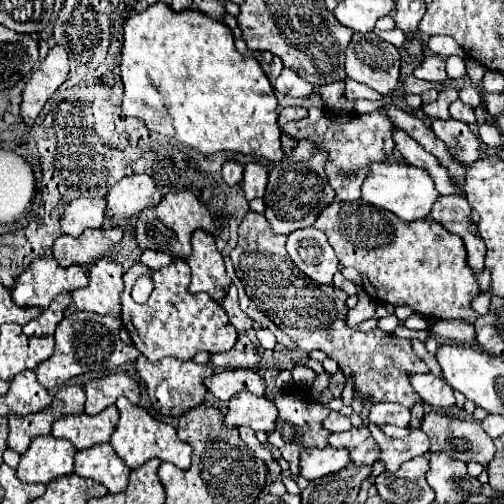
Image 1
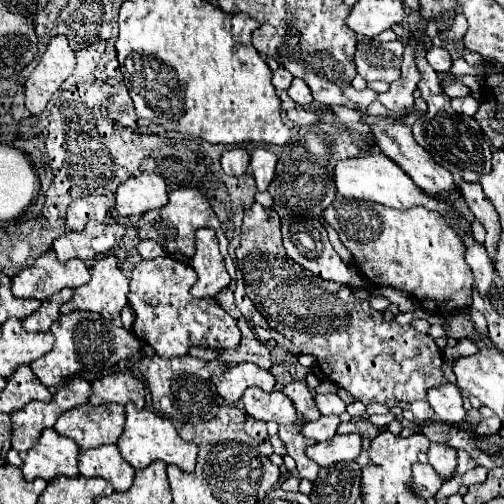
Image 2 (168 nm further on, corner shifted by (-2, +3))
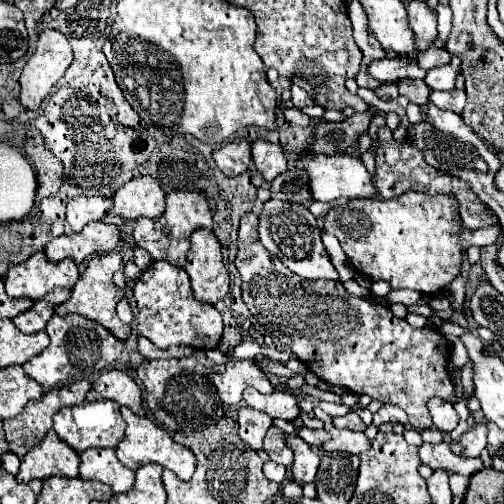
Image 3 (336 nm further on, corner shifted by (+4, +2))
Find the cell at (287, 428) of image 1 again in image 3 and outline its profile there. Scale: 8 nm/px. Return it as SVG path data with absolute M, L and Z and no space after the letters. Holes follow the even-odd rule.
M298 435L294 441L288 443L294 449L294 463L292 463L292 475L296 483L310 483L316 477L316 469L320 463L318 451L308 451L308 443L302 441Z

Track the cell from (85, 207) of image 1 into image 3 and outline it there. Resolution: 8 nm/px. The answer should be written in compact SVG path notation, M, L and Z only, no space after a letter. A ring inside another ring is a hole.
M74 197L68 201L66 223L72 231L82 231L82 227L90 221L100 221L112 209L112 197Z

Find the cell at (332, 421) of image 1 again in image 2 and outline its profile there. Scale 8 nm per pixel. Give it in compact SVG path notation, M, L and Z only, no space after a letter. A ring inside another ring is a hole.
M320 416L314 422L306 422L302 426L302 434L308 438L314 438L316 442L320 440L330 440L336 434L336 428L340 424L338 416Z

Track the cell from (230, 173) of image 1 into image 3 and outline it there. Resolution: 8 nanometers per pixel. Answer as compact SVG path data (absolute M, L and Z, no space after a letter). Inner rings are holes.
M236 139L214 151L214 161L226 177L236 177L248 169L250 163L250 141Z

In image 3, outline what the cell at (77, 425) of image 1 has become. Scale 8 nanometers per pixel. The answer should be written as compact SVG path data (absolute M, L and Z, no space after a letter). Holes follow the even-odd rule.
M100 400L96 402L84 401L76 407L64 407L54 415L54 427L52 427L58 437L68 443L74 451L82 453L84 449L90 447L116 447L124 439L124 429L126 423L120 417L120 405L110 400Z

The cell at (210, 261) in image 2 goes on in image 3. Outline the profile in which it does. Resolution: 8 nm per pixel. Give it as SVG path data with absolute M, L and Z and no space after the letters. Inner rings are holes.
M196 229L190 235L190 251L184 263L184 271L190 275L192 291L198 301L214 305L230 289L220 243L210 229Z

